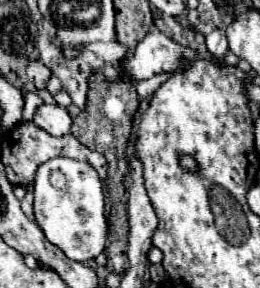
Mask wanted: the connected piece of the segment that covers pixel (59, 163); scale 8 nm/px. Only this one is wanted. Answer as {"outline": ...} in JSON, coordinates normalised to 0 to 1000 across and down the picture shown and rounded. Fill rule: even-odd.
{"outline":[[[196,549],[135,597],[127,743],[173,826],[258,896],[335,910],[373,896],[412,847],[412,764],[396,736],[396,639],[365,583],[281,549]]]}

